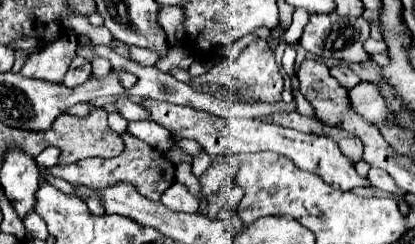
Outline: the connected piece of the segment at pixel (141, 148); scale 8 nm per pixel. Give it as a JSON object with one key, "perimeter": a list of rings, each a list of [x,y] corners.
{"perimeter":[[[125,132],[123,134],[125,140],[125,150],[117,156],[117,158],[87,158],[75,164],[55,164],[51,168],[41,168],[41,174],[51,174],[55,178],[63,178],[71,184],[81,184],[81,186],[89,186],[89,188],[105,188],[105,186],[113,186],[119,182],[127,182],[133,184],[135,190],[141,196],[147,196],[151,200],[159,200],[161,194],[175,182],[175,166],[155,148],[147,146],[145,142],[141,142],[139,138],[135,138],[133,134]]]}

